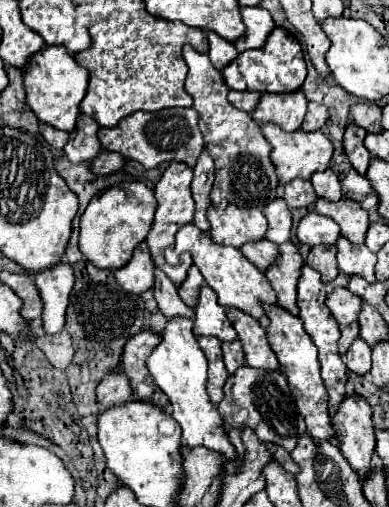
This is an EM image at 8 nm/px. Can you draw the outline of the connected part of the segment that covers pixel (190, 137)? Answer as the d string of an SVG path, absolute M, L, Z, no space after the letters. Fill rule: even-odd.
M164 108L158 112L136 112L118 122L116 128L100 128L100 144L104 150L122 154L124 158L140 162L144 168L156 168L162 162L186 162L196 164L196 158L204 146L202 132L198 128L198 112L194 108Z

